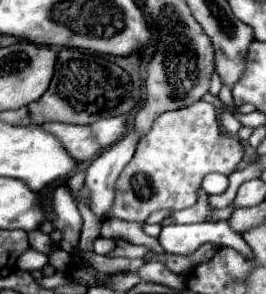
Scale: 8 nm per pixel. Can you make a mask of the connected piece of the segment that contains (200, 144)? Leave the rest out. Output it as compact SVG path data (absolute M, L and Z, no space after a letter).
M199 100L189 108L165 112L155 120L151 132L139 142L133 160L125 166L125 170L117 180L117 198L113 204L113 218L127 220L127 222L145 222L149 214L157 210L191 208L197 202L197 190L201 188L201 180L211 172L229 176L231 172L235 172L237 164L243 160L243 154L245 154L245 148L237 140L237 136L221 132L213 104Z

